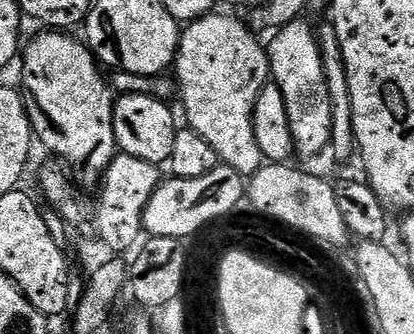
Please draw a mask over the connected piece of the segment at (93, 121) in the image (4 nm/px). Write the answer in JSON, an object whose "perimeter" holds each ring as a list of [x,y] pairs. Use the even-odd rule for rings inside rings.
{"perimeter":[[[42,31],[22,51],[24,71],[22,95],[28,107],[33,134],[37,140],[52,153],[66,162],[78,167],[85,165],[80,171],[80,181],[86,187],[95,188],[107,172],[110,162],[118,152],[116,136],[113,131],[114,93],[100,73],[99,62],[84,44],[70,38],[69,34],[60,31]]]}

